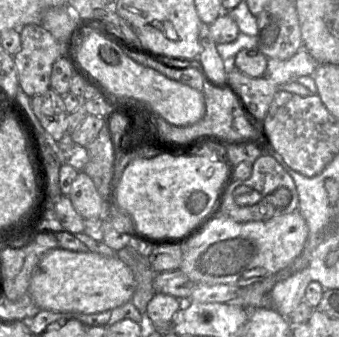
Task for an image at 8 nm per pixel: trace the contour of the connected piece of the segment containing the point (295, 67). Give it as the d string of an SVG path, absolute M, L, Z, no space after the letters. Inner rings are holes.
M301 46L286 60L268 59L263 77L274 81L279 87L301 76L312 75L319 63Z

